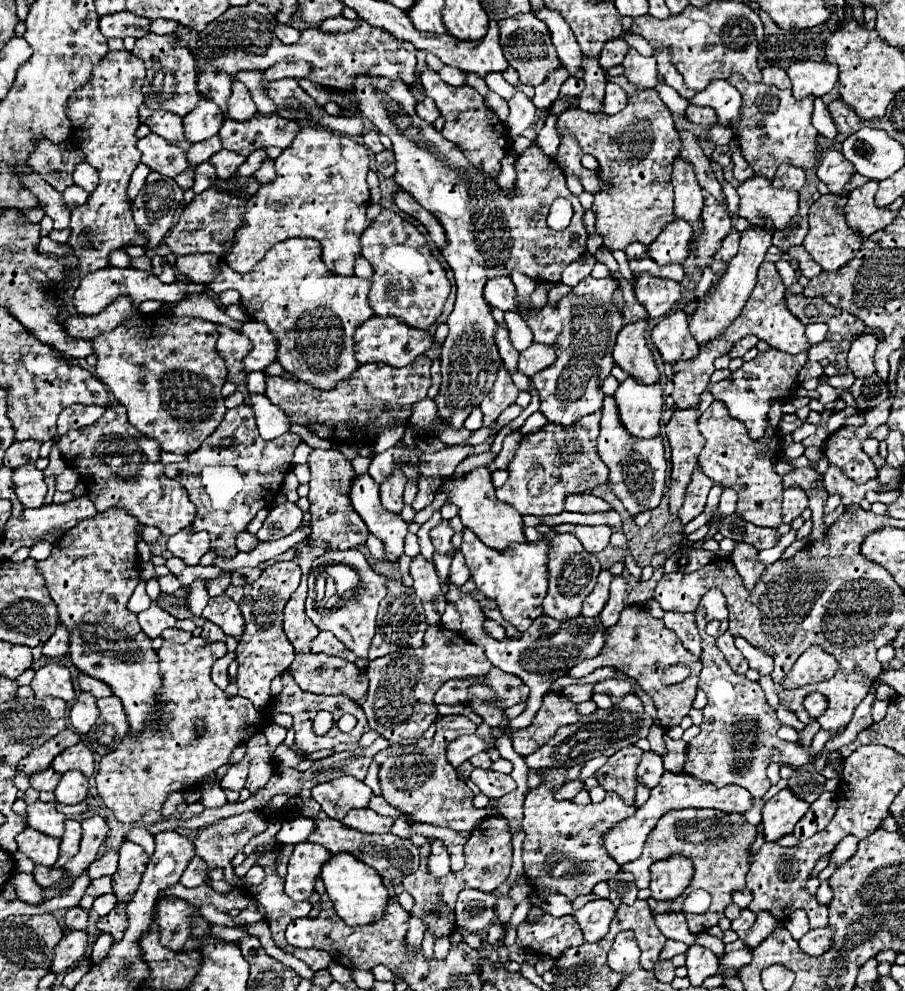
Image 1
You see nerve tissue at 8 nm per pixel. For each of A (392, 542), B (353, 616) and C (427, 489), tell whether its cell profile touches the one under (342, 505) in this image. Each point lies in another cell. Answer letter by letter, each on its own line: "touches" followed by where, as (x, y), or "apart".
A: touches (354, 509)
B: touches (343, 549)
C: apart

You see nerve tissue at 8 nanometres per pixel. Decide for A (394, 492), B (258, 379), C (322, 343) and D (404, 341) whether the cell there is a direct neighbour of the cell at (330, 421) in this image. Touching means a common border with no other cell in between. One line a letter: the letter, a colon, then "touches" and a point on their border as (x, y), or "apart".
A: apart
B: touches (265, 385)
C: touches (318, 387)
D: touches (393, 366)

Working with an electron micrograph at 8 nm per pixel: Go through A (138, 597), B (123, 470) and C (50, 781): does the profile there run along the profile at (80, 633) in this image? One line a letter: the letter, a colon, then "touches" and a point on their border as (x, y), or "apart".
A: touches (129, 600)
B: touches (123, 511)
C: apart

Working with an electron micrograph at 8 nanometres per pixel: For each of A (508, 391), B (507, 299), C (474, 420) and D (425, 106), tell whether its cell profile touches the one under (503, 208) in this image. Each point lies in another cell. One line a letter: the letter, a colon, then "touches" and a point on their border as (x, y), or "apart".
A: touches (492, 385)
B: touches (485, 286)
C: touches (468, 415)
D: touches (419, 115)

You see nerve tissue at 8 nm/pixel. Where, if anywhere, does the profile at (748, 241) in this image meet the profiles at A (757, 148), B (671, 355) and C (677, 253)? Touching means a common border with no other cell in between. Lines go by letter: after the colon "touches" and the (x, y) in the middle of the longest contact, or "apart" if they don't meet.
A: apart
B: touches (690, 331)
C: apart

